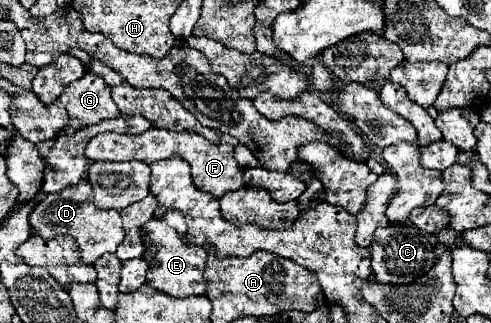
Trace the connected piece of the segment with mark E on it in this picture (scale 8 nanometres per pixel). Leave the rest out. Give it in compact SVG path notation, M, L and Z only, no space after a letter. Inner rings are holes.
M151 219L151 221L143 223L139 227L139 233L141 233L143 239L147 239L149 245L153 245L157 249L155 255L149 255L147 249L145 249L147 263L155 261L155 265L149 265L147 279L145 279L147 285L151 285L153 289L163 291L163 293L167 293L167 295L178 299L206 294L207 281L203 279L203 269L205 269L207 253L205 253L203 247L181 243L181 239L175 233L175 229L171 225L167 225L167 223L159 221L159 219ZM181 287L185 287L185 289L181 289Z

